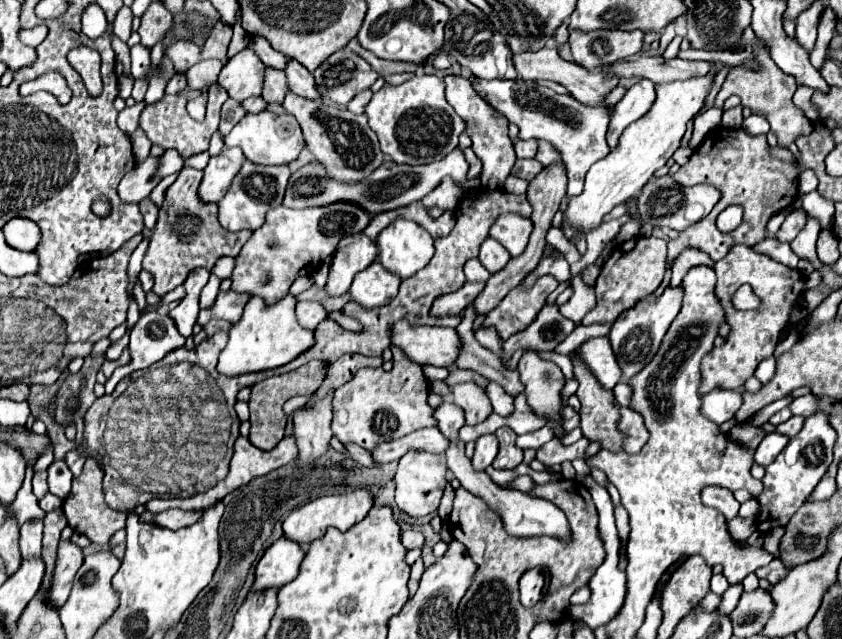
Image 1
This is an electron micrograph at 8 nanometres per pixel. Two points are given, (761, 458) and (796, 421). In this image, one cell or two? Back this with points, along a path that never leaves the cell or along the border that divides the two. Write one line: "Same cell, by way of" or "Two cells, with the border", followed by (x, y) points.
Two cells, with the border (776, 431), (780, 432), (781, 434), (784, 434), (785, 436), (789, 436), (790, 439)

